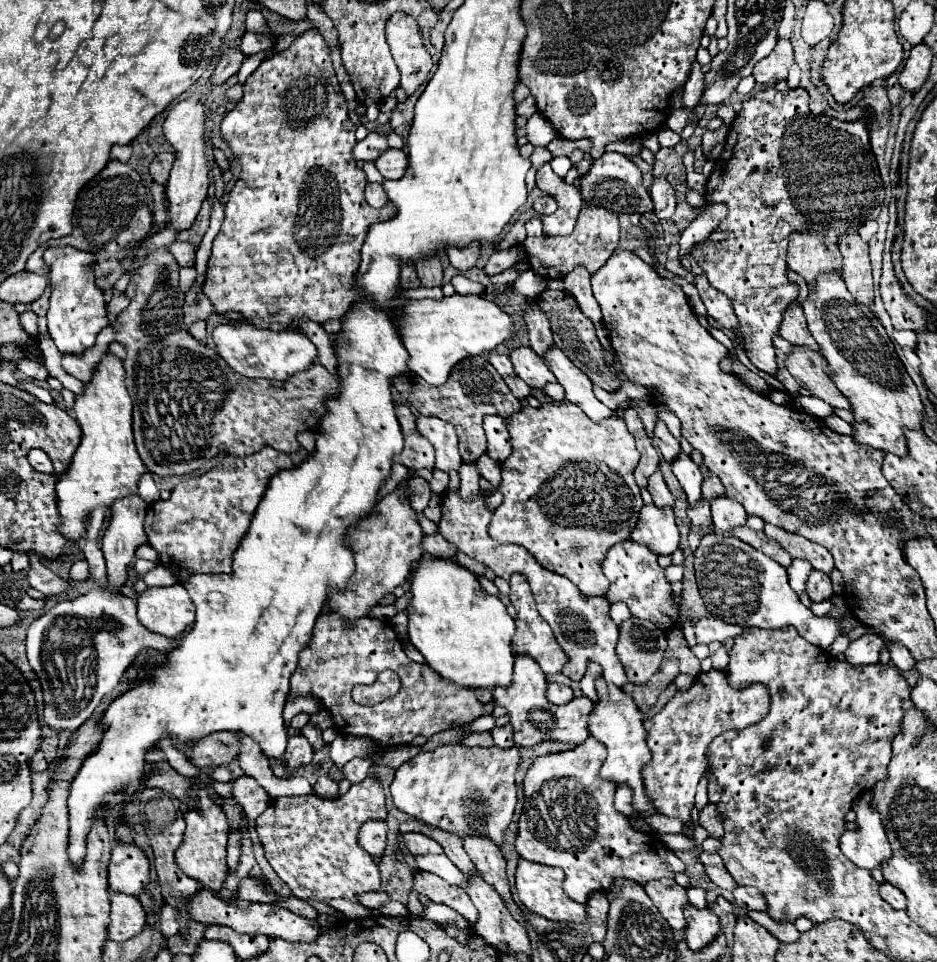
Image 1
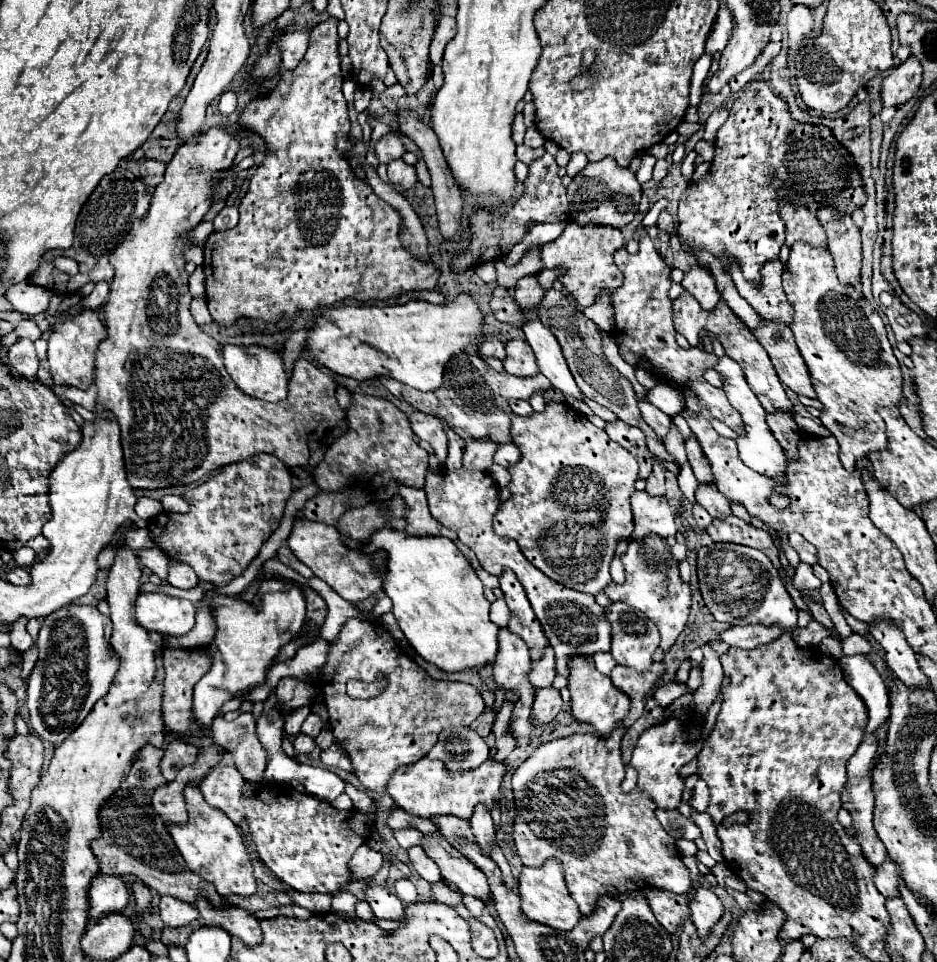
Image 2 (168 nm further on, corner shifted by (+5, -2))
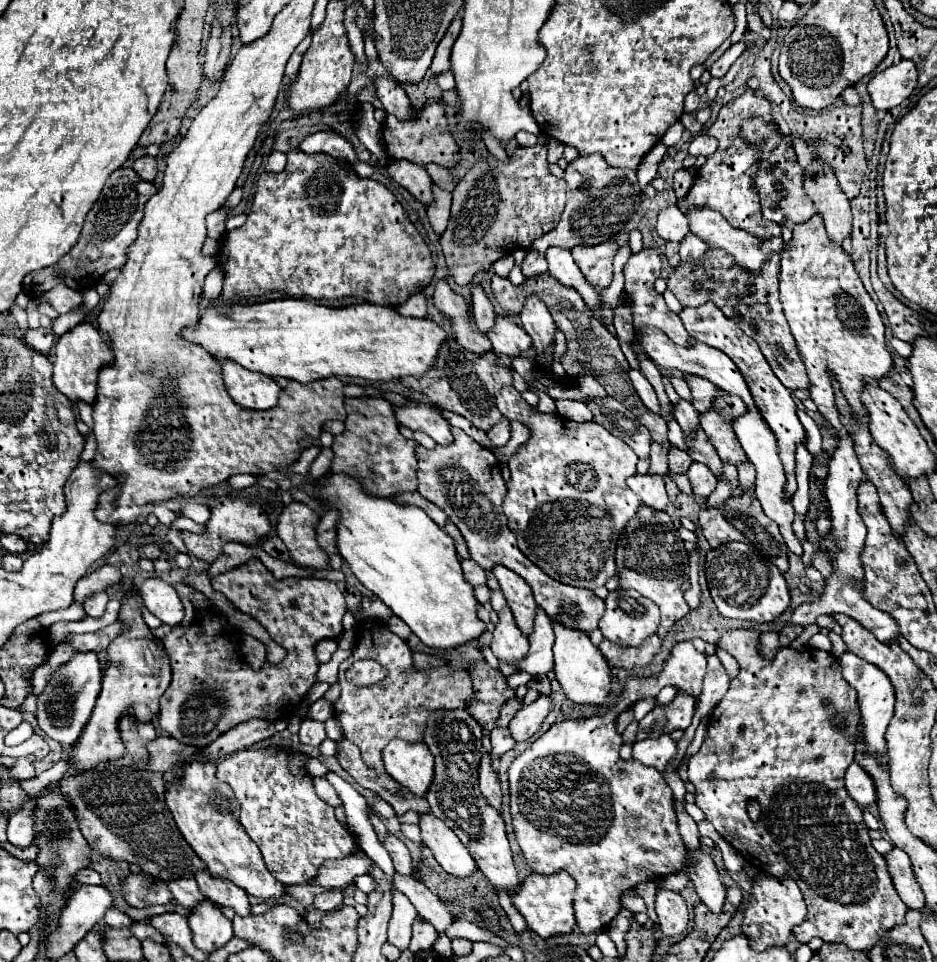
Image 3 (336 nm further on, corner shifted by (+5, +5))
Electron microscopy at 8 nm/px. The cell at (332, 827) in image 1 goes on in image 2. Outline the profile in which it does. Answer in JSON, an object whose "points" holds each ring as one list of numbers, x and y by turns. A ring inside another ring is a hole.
{"points":[[217,765,213,767,199,789,211,807,221,809,235,825,245,817,257,845,261,861,289,887,299,893,327,893,335,895,353,881,349,875,349,859,353,851,365,843,377,823,379,805,373,803,373,811,341,811,323,799,309,793,295,791,289,783,257,785,253,797,245,797,241,791,243,777,235,767]]}

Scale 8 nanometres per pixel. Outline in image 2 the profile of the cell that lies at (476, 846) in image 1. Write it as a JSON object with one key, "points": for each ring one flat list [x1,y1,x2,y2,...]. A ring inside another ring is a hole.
{"points":[[479,805,477,811,473,813,473,817,469,819,469,823,471,823,471,831,473,831,481,851,485,851,485,855,491,855,491,851,495,847,495,825,493,825,489,811,483,805]]}

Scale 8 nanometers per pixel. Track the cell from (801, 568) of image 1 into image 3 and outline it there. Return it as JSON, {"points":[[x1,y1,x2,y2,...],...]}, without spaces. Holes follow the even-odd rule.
{"points":[[745,462,737,466,739,486,746,494,753,494,755,490,756,470,752,463]]}

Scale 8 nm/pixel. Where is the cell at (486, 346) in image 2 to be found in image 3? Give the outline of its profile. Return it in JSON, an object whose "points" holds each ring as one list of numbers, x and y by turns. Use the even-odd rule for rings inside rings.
{"points":[[475,284,471,288,471,300,473,300,473,316,475,316,479,330,489,332,495,322,495,312,493,312,493,304,487,298,487,294,483,292,481,284]]}

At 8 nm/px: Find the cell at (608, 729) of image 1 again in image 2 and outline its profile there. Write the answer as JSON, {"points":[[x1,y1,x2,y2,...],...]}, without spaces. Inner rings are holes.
{"points":[[573,659,569,663,571,677,569,677,569,691,571,691,571,711,577,721,583,721,595,729,595,733,603,739,611,737,617,727,625,727,623,721,629,715,631,699,619,691,609,677,601,675,593,663,593,659]]}

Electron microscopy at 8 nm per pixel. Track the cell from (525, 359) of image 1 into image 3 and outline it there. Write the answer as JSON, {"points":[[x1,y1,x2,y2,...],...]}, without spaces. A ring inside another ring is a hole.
{"points":[[497,316,495,326,487,332,487,336,493,342,495,352,507,354,511,358,531,348,529,334,511,316]]}

